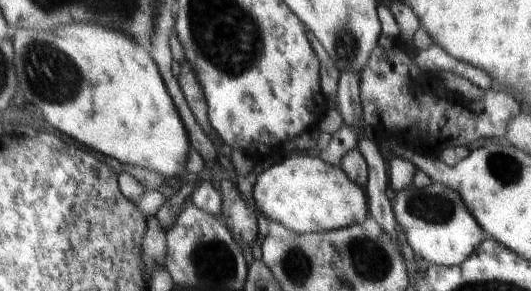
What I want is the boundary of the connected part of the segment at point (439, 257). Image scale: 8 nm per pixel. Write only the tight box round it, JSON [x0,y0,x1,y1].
[392,182,484,267]

